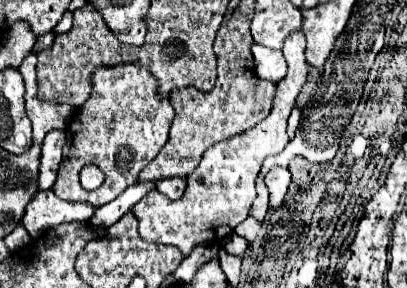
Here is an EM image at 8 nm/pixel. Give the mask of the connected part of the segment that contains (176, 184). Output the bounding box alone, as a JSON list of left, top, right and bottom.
[157,178,187,200]

